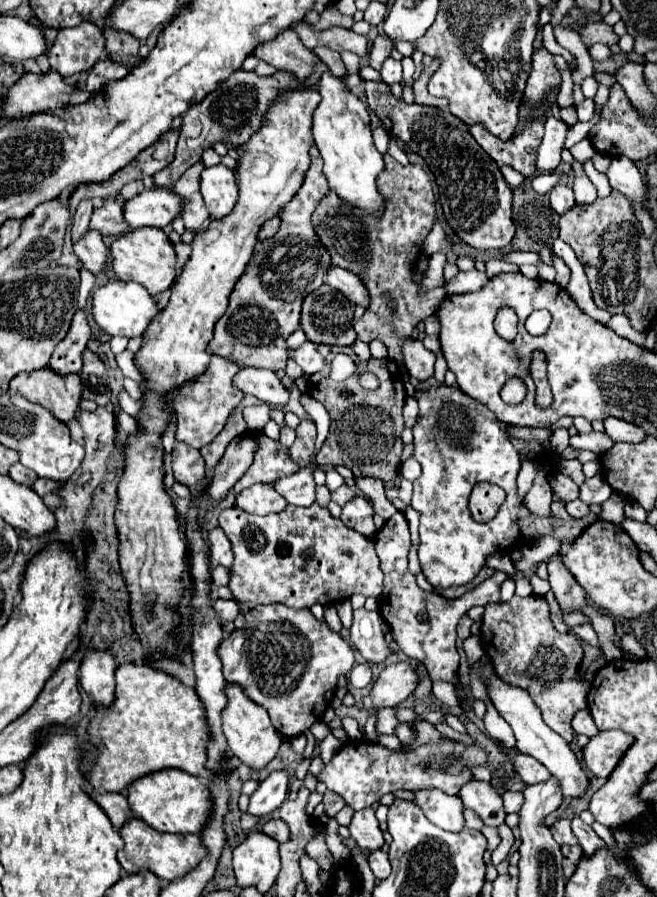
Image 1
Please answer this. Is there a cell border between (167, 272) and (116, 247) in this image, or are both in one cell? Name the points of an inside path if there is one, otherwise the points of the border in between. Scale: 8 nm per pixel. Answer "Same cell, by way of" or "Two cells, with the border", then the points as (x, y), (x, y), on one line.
Same cell, by way of (159, 271), (118, 254)

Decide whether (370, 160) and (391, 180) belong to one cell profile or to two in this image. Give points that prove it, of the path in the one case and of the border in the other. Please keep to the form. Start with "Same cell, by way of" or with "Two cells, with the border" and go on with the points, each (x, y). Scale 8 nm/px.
Two cells, with the border (376, 217), (380, 217), (385, 211), (387, 203), (387, 197), (377, 186), (379, 176), (385, 173), (386, 170), (384, 155)

